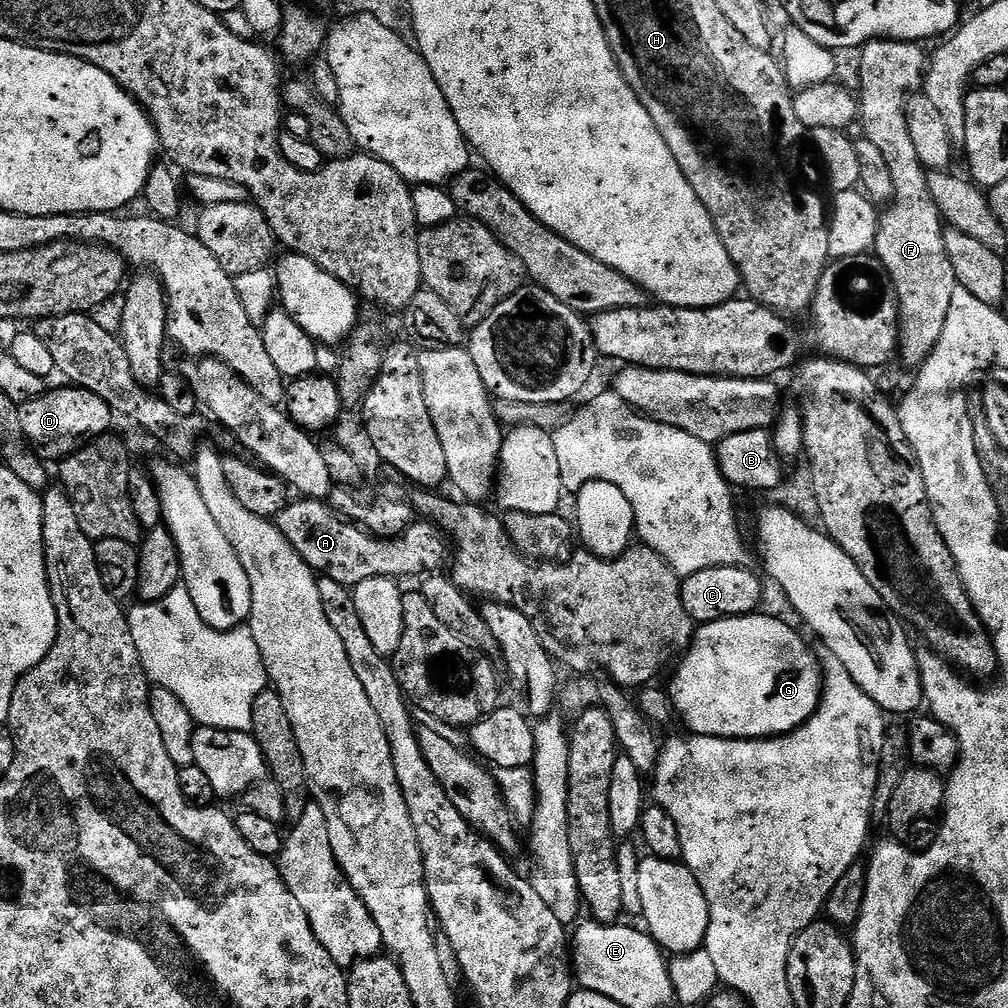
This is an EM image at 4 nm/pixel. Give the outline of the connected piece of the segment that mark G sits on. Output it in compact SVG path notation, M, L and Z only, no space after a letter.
M760 615L731 616L699 625L691 646L679 657L670 695L675 715L680 715L691 735L723 740L767 740L792 732L815 714L824 690L824 673L817 653L808 649L807 642L786 621Z

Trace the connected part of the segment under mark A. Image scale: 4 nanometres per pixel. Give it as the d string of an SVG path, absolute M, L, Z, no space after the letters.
M296 498L275 516L274 522L282 530L282 534L286 534L286 538L298 550L301 558L311 566L313 572L326 578L334 578L334 582L351 589L366 582L366 578L420 578L425 574L439 573L450 564L448 537L437 524L423 518L409 524L401 535L385 538L341 516L333 510L331 503L311 498Z

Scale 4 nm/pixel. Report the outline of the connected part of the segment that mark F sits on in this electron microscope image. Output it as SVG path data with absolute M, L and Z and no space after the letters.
M874 39L859 49L860 102L859 123L864 123L863 139L874 142L882 150L894 178L890 206L879 217L874 255L886 266L888 277L900 300L900 346L898 360L911 370L919 369L942 338L946 314L950 314L950 298L954 298L956 275L950 266L950 254L944 241L945 223L930 194L928 172L918 158L914 138L910 138L908 114L910 97L924 86L929 57L919 43L902 40Z

